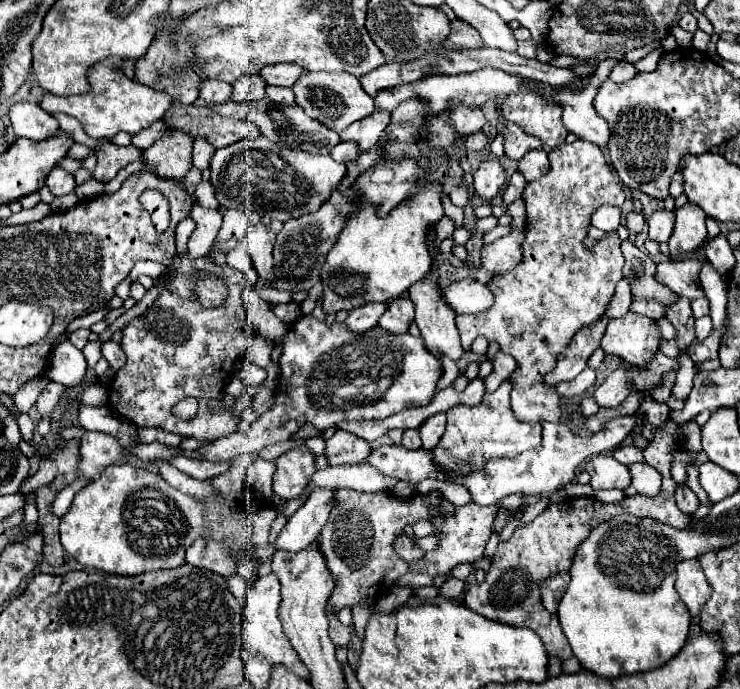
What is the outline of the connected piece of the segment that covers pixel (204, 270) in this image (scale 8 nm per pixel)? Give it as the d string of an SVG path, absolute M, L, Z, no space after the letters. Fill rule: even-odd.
M187 252L177 254L175 256L175 264L169 266L167 274L161 276L165 280L163 290L159 294L159 298L135 320L127 322L125 328L121 330L121 348L127 356L127 364L115 374L111 386L109 386L109 404L111 408L121 414L123 418L131 420L133 424L141 426L141 428L161 428L165 432L175 432L181 436L193 436L193 438L207 438L207 440L215 440L215 438L223 438L235 432L235 424L237 420L231 416L231 412L219 412L217 416L213 412L209 412L207 402L211 398L219 398L219 394L223 394L225 386L229 384L229 378L233 378L235 374L235 364L239 358L243 358L243 352L249 346L249 332L247 332L247 312L243 306L243 288L247 286L243 272L235 270L231 266L219 266L215 264L209 256L201 256L197 260L193 260ZM201 274L215 274L225 278L227 288L229 288L229 298L225 300L225 304L221 308L213 308L213 310L205 310L199 306L199 302L193 298L194 279ZM185 398L197 398L199 400L199 410L197 416L191 420L181 420L179 416L173 414L173 406Z

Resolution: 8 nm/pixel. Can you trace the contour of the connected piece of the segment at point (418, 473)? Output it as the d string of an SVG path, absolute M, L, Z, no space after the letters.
M385 444L375 448L367 462L387 476L407 480L411 484L417 484L425 478L443 480L443 472L433 464L427 450L407 450L403 446Z

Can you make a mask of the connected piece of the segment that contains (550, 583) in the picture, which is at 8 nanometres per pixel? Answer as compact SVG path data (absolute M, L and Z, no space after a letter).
M567 572L549 576L549 578L543 582L541 602L543 602L543 606L545 606L547 612L557 612L557 604L559 604L559 600L561 600L561 596L565 594L567 584L569 584L569 574L567 574Z

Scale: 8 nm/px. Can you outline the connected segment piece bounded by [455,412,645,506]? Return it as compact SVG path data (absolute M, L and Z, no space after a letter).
M635 412L631 416L619 416L615 420L609 420L603 430L599 430L595 436L577 436L567 424L541 424L543 428L543 442L535 450L527 450L515 458L495 458L485 464L483 470L473 472L469 476L455 478L455 484L463 484L469 488L473 500L477 504L497 504L503 496L521 492L521 494L549 494L555 492L557 488L565 488L567 496L593 496L591 486L581 486L573 482L575 470L579 464L583 464L589 456L593 454L607 454L609 450L615 450L625 438L635 432L639 424L643 424L645 418L643 414Z

